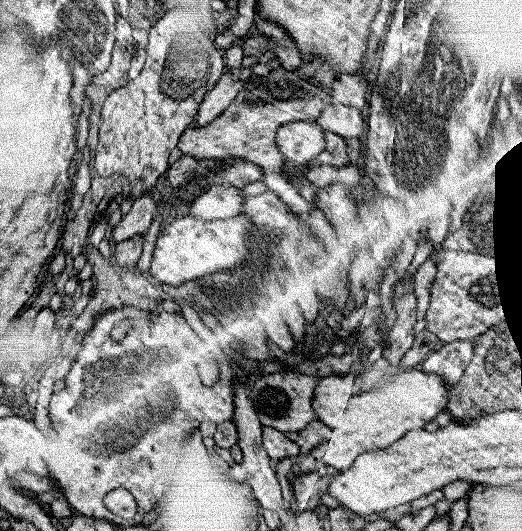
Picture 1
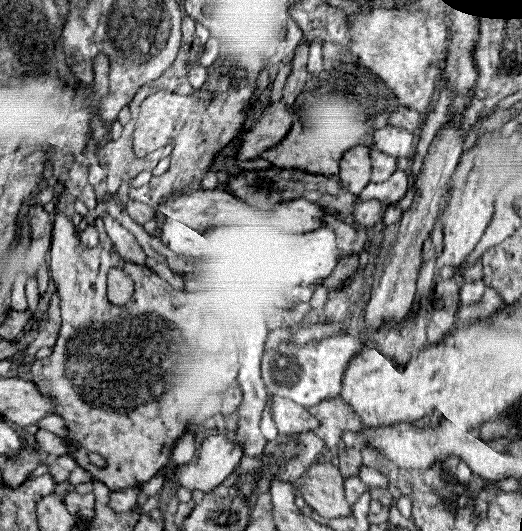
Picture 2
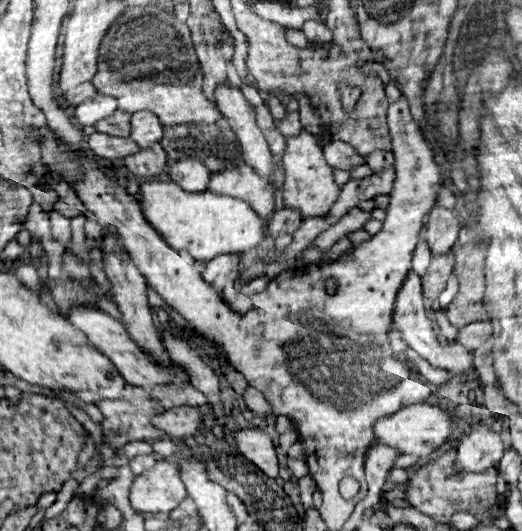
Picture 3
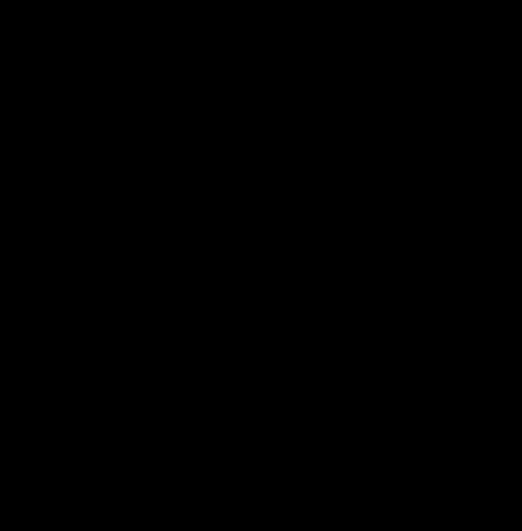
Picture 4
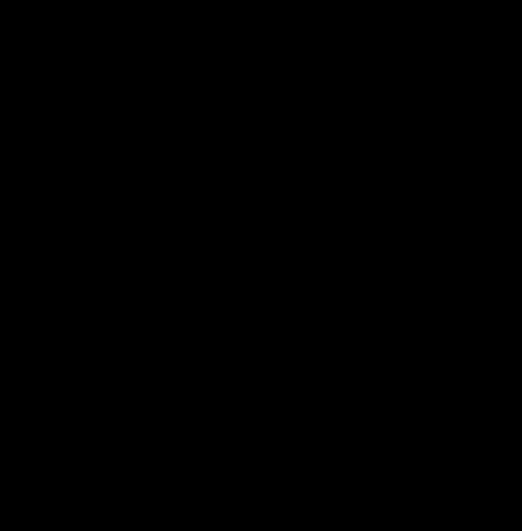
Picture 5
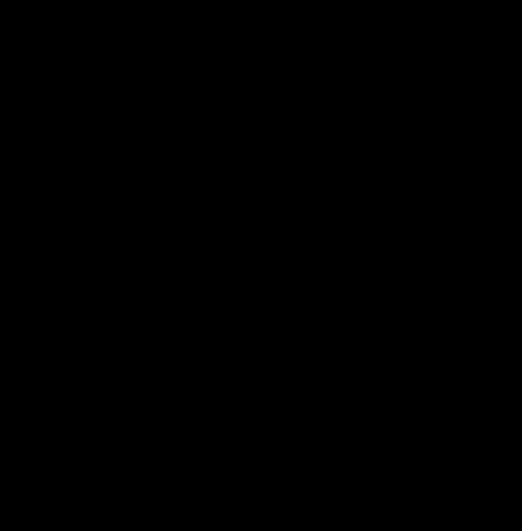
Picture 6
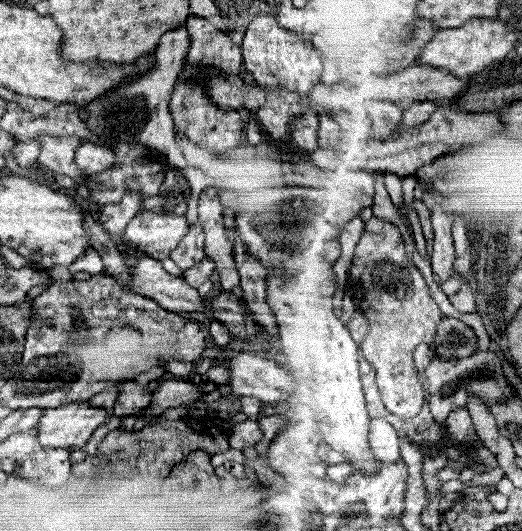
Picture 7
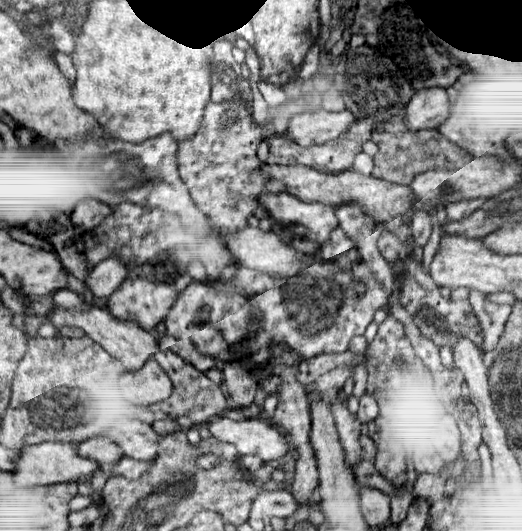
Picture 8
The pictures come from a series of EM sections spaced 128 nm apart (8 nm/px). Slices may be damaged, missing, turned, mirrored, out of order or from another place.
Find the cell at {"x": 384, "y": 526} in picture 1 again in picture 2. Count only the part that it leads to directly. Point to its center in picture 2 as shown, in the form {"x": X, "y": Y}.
{"x": 370, "y": 478}

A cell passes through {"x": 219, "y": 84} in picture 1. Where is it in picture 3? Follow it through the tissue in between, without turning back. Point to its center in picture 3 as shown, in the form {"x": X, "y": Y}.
{"x": 230, "y": 101}

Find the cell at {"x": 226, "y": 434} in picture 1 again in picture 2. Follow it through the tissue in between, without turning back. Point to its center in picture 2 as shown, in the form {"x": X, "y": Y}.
{"x": 230, "y": 399}

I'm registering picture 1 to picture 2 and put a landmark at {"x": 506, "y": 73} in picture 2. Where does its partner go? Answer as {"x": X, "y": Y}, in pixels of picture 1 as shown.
{"x": 446, "y": 83}

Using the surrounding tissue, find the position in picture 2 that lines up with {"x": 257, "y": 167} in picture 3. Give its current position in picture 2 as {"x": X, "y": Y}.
{"x": 227, "y": 196}

